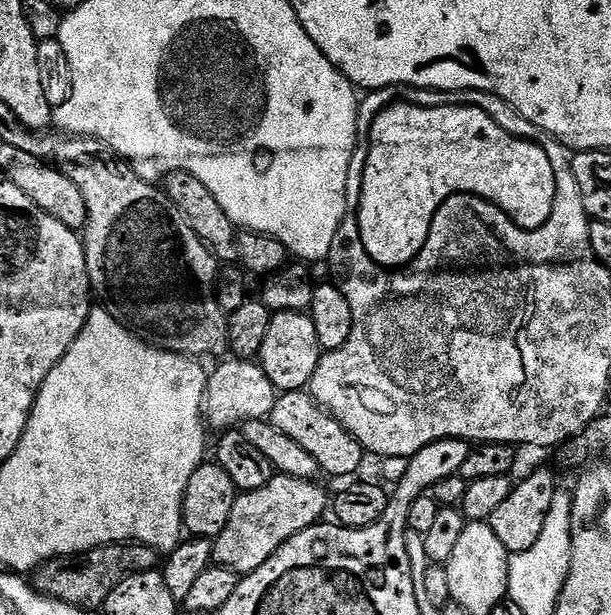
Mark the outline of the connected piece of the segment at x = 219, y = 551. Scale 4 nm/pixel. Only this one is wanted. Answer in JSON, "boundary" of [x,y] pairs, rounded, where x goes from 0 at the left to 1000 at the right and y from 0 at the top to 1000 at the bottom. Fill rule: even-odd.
{"boundary":[[[452,771],[426,797],[398,800],[380,823],[380,842],[373,855],[360,862],[347,883],[350,886],[349,915],[365,924],[378,924],[391,933],[408,933],[426,927],[458,888],[465,888],[484,868],[522,850],[537,833],[537,800],[520,789],[519,779],[493,780]]]}

